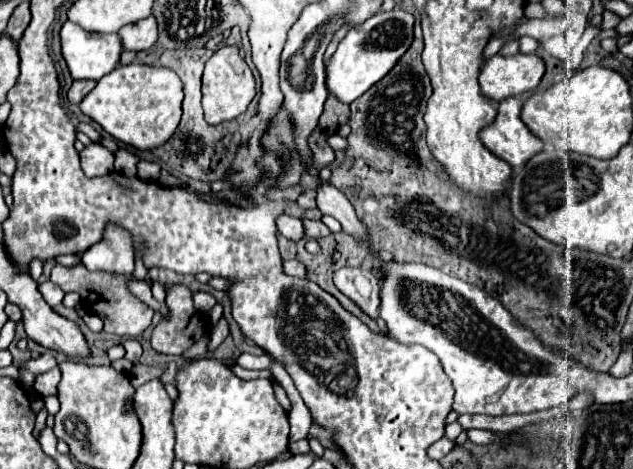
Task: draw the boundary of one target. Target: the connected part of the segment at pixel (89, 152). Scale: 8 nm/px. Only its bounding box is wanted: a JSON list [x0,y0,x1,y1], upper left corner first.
[81,143,115,175]

